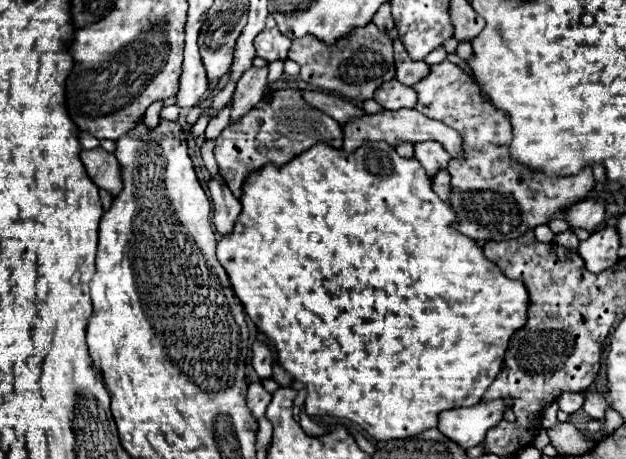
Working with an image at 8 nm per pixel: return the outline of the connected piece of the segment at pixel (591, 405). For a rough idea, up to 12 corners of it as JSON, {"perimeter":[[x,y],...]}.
{"perimeter":[[601,392],[585,394],[583,410],[603,420],[607,398]]}

